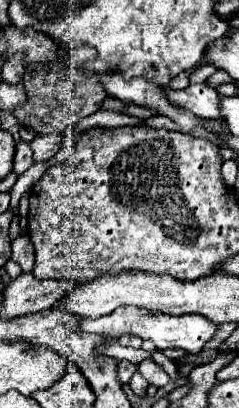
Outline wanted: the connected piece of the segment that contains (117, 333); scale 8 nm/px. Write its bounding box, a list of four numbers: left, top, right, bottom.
[80,308,218,354]

